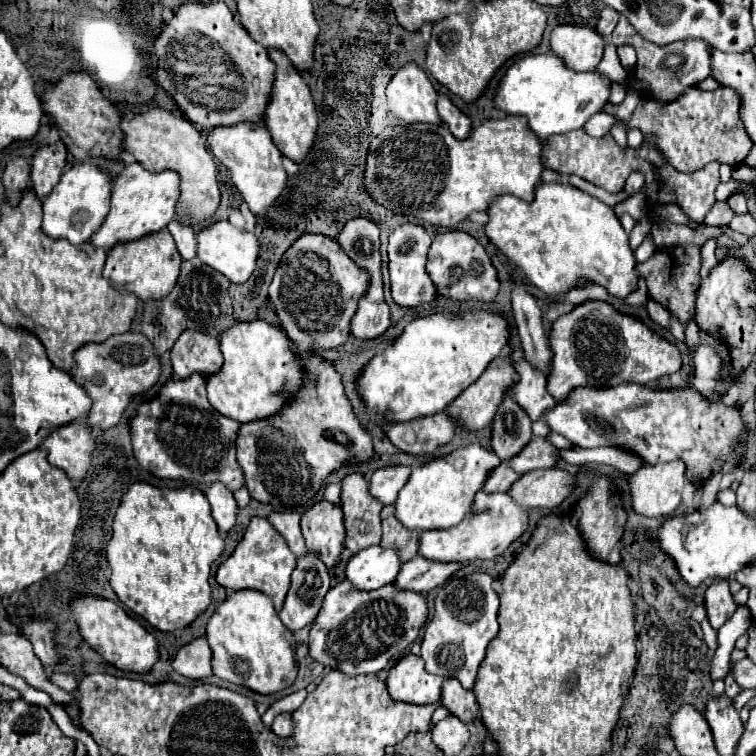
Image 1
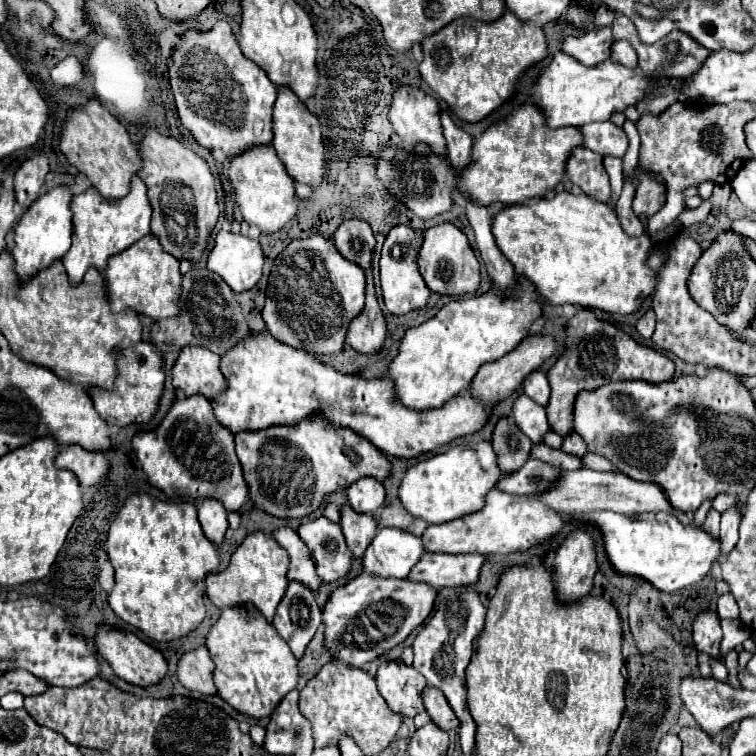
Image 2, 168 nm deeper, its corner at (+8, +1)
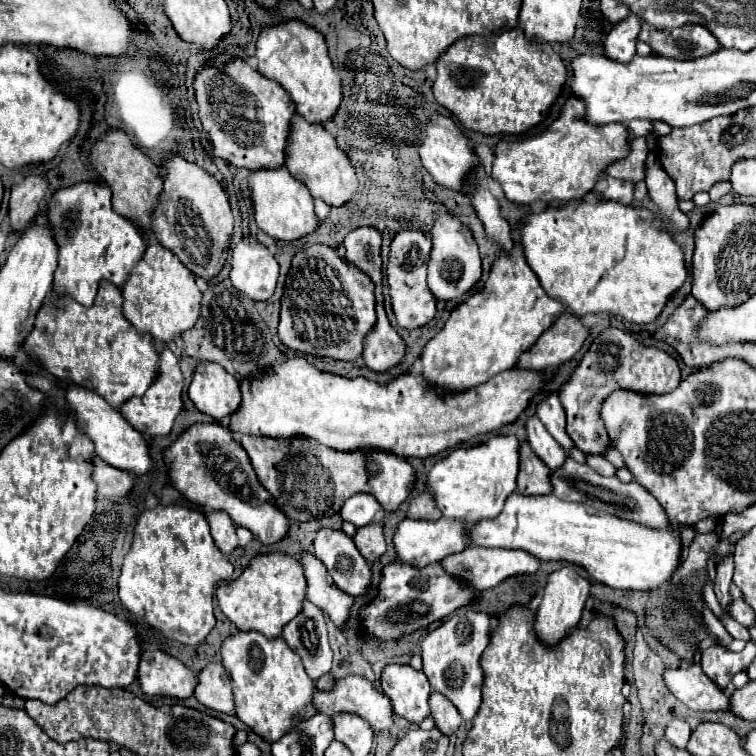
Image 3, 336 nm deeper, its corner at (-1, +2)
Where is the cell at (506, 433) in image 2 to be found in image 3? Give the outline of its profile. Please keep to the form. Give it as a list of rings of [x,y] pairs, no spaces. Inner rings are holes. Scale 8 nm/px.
[[[521,441],[519,447],[519,475],[517,475],[517,491],[523,495],[551,493],[549,489],[549,467],[533,455],[533,449],[527,441]]]

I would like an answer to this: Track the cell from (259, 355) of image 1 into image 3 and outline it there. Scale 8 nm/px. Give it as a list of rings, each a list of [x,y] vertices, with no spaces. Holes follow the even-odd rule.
[[[293,355],[283,361],[275,361],[273,367],[261,379],[251,379],[245,387],[241,381],[243,401],[235,413],[231,413],[229,429],[241,435],[263,435],[263,437],[309,437],[331,449],[349,451],[349,449],[381,449],[395,453],[399,457],[431,457],[445,449],[451,449],[463,441],[469,441],[475,435],[495,431],[507,423],[513,423],[519,413],[529,405],[531,397],[541,389],[543,381],[553,377],[553,373],[537,373],[527,369],[509,369],[491,377],[485,385],[469,389],[469,393],[443,393],[429,387],[423,381],[419,371],[403,373],[389,383],[377,383],[365,377],[347,379],[327,371],[319,371],[305,355]]]

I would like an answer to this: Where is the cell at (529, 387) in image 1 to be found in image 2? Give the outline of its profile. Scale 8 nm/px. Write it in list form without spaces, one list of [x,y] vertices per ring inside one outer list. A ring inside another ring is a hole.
[[[526,394],[520,396],[514,402],[514,420],[516,426],[534,442],[534,444],[542,444],[544,434],[550,430],[548,422],[546,422],[546,410],[542,406],[538,406],[536,402],[532,402]]]

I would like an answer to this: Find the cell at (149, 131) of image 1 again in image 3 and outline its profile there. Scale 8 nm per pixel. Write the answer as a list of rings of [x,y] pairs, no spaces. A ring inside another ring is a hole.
[[[179,153],[163,159],[163,171],[165,187],[151,217],[153,235],[161,245],[171,249],[187,269],[201,275],[203,279],[209,279],[221,271],[227,259],[227,247],[231,243],[233,215],[227,193],[211,173],[199,165],[193,165]]]

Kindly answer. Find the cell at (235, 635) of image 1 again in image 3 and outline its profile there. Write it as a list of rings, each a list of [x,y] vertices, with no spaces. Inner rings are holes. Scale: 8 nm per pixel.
[[[235,631],[221,645],[223,667],[227,669],[233,683],[233,699],[237,717],[255,733],[259,733],[267,741],[277,741],[289,727],[293,727],[299,719],[315,715],[313,707],[313,683],[305,673],[301,657],[293,653],[293,649],[283,641],[283,637],[267,639],[259,631]]]

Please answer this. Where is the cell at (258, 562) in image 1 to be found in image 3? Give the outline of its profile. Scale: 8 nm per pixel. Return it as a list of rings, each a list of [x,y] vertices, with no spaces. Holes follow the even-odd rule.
[[[259,553],[255,555],[247,569],[233,579],[223,581],[217,587],[217,601],[221,611],[237,625],[241,631],[259,631],[265,637],[275,637],[281,633],[299,611],[305,599],[305,577],[301,563],[285,553]]]

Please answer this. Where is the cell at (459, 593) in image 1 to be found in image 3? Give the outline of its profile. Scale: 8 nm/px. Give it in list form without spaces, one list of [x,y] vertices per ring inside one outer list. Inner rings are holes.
[[[463,609],[449,615],[435,631],[431,631],[421,643],[421,657],[423,657],[423,673],[427,675],[431,689],[443,693],[463,715],[467,723],[479,711],[481,705],[481,683],[483,671],[479,667],[481,653],[489,645],[489,615],[477,609]]]

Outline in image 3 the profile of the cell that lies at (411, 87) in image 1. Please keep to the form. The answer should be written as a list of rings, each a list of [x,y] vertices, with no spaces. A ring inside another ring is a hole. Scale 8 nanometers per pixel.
[[[433,113],[429,117],[425,127],[425,139],[419,145],[419,155],[423,167],[431,173],[435,183],[455,191],[465,191],[465,177],[469,169],[473,169],[479,163],[469,139],[461,133],[461,129],[455,125],[455,121],[449,115],[441,115],[441,113]]]

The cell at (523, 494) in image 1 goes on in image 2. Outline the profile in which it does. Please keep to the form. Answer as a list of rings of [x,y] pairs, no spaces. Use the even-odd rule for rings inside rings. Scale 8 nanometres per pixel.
[[[574,470],[574,472],[566,472],[552,490],[536,496],[540,502],[544,502],[546,506],[560,510],[560,512],[598,512],[598,510],[612,510],[618,514],[626,514],[626,516],[636,516],[636,514],[644,514],[644,512],[670,512],[678,518],[683,525],[688,525],[693,521],[692,512],[680,512],[674,510],[662,488],[656,484],[648,484],[648,482],[636,482],[628,476],[624,476],[622,472],[596,472],[596,470]]]

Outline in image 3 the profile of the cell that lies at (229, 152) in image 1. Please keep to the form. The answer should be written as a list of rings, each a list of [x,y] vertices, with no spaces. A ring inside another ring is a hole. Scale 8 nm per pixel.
[[[259,169],[249,175],[251,199],[253,199],[253,217],[257,227],[269,237],[279,241],[295,241],[317,229],[317,215],[313,211],[313,197],[301,181],[297,181],[289,169]]]

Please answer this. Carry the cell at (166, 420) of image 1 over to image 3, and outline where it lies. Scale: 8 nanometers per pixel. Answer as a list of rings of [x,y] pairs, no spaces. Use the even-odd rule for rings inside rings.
[[[219,421],[195,423],[187,427],[179,439],[169,449],[165,449],[163,459],[171,483],[191,503],[229,513],[235,525],[247,527],[255,537],[261,539],[263,545],[271,545],[285,537],[289,519],[277,509],[277,505],[273,505],[273,497],[269,497],[269,491],[257,481],[257,475],[241,443]]]

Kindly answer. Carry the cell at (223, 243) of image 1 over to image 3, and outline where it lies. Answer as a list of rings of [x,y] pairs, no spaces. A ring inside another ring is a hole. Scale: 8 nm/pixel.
[[[237,243],[231,255],[229,279],[253,301],[267,301],[277,283],[279,263],[261,243]]]

